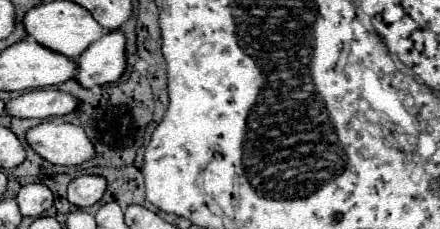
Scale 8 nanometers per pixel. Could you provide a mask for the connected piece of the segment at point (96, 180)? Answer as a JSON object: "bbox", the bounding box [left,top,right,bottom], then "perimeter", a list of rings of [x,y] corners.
{"bbox":[68,176,106,208],"perimeter":[[[80,176],[68,184],[68,202],[78,208],[96,204],[106,190],[106,180],[100,176]]]}

